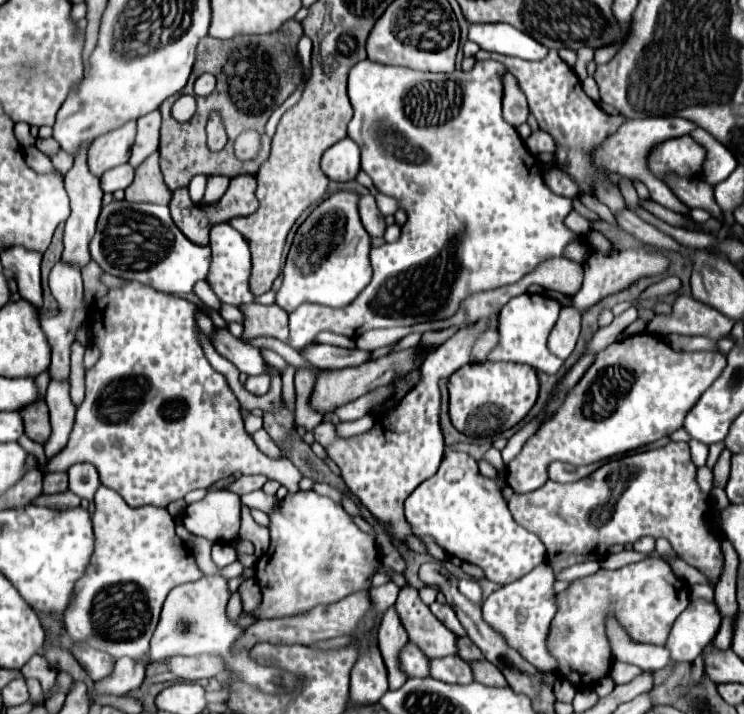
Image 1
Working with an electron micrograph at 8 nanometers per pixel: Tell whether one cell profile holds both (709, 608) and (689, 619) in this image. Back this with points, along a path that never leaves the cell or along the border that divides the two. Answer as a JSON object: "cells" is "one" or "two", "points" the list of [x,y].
{"cells":"one","points":[[689,616]]}

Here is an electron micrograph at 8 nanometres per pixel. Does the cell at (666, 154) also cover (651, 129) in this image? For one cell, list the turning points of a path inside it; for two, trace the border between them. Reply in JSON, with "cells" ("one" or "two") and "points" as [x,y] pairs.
{"cells":"two","points":[[666,180],[661,181],[648,170],[647,157],[649,157],[650,150],[653,150],[653,147],[657,145],[661,145],[662,142],[687,135]]}

